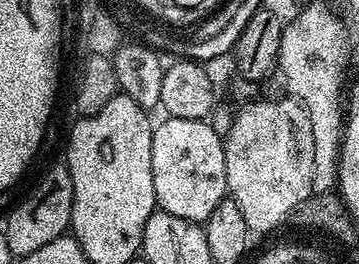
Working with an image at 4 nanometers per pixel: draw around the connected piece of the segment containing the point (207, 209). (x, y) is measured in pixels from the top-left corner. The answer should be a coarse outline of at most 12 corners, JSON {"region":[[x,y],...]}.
{"region":[[167,117],[151,146],[155,203],[203,223],[228,196],[224,138]]}

